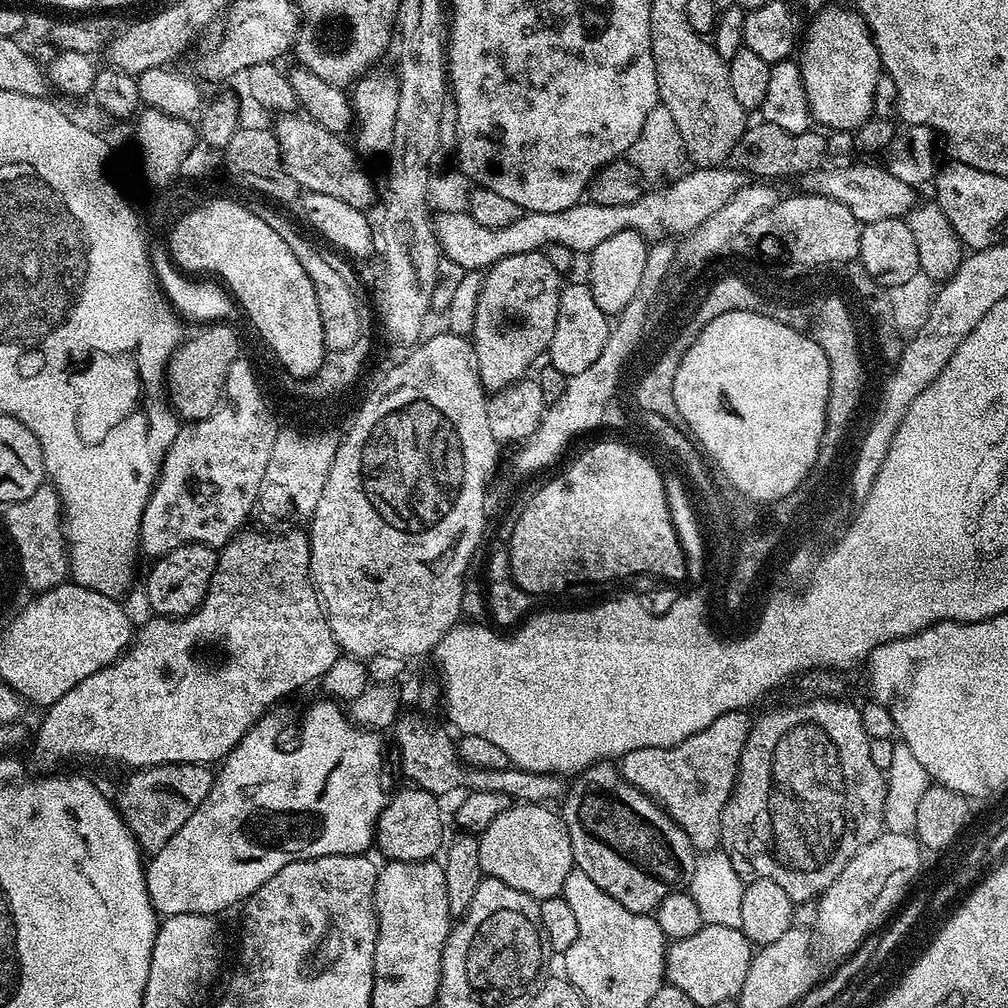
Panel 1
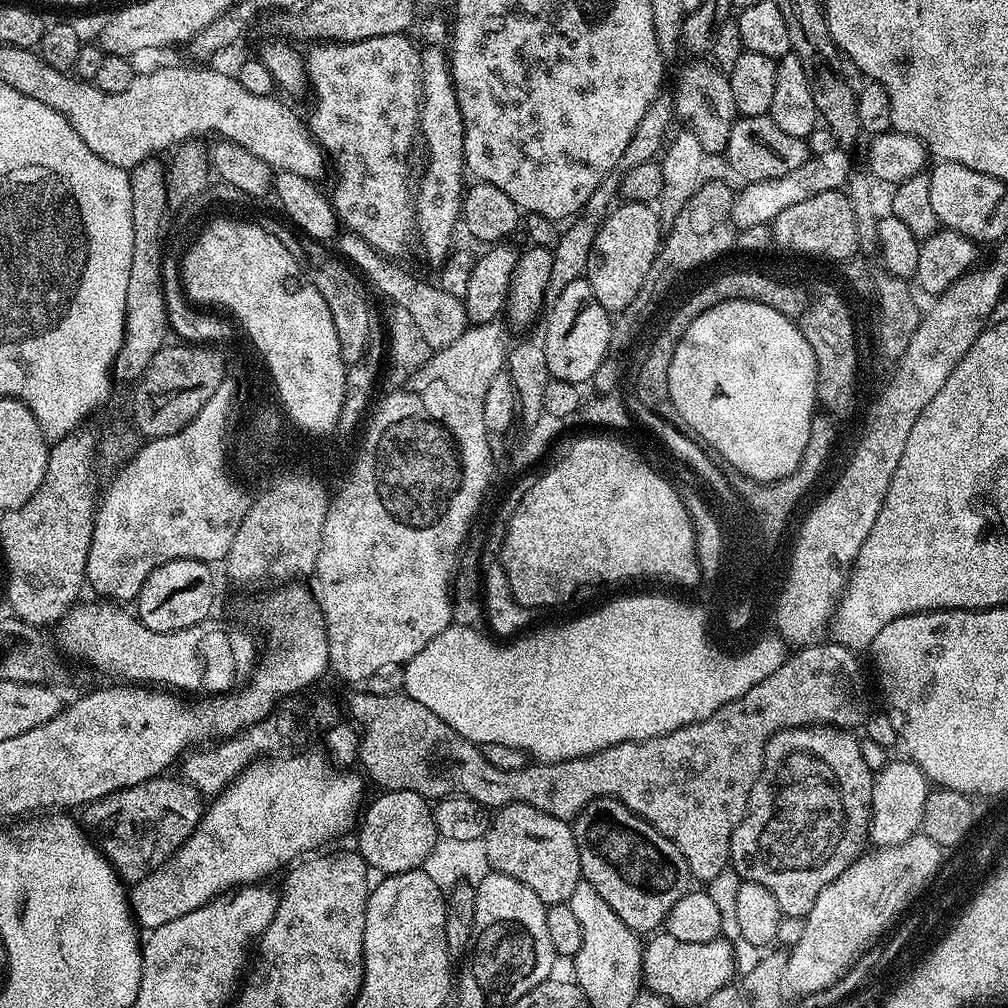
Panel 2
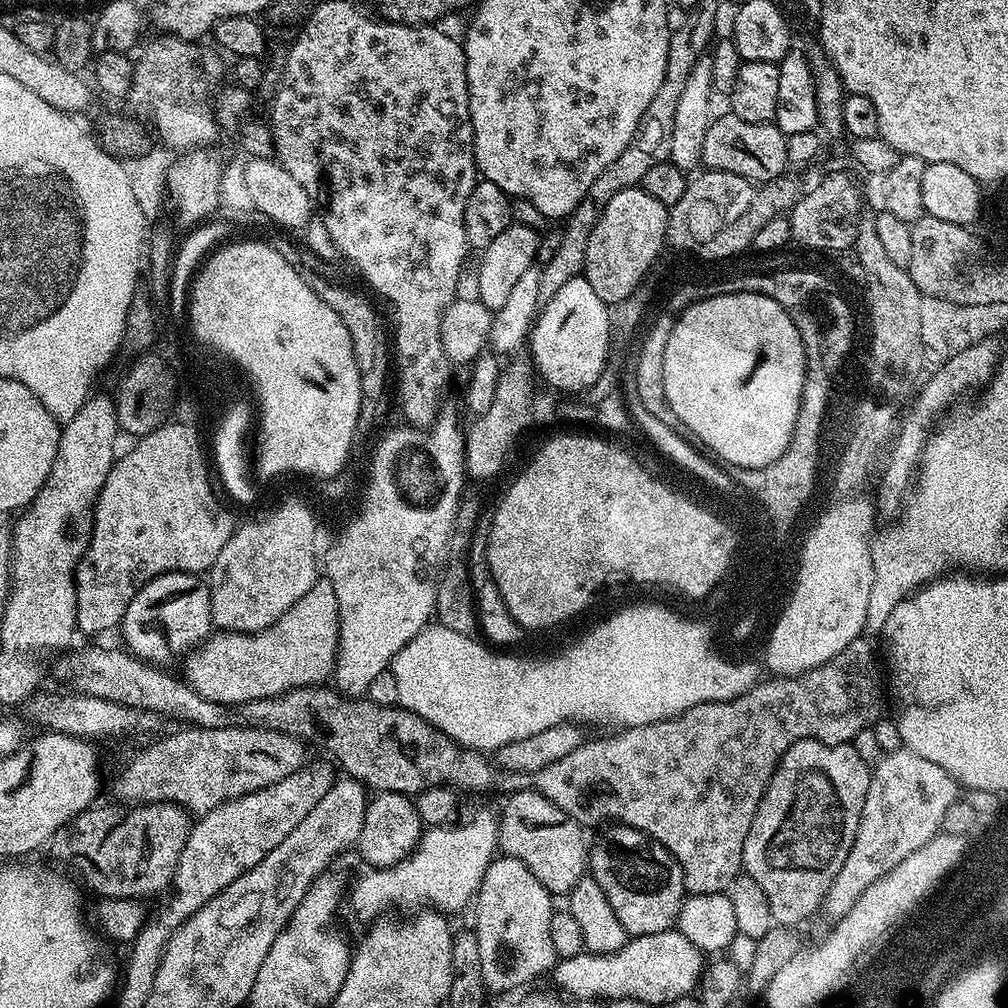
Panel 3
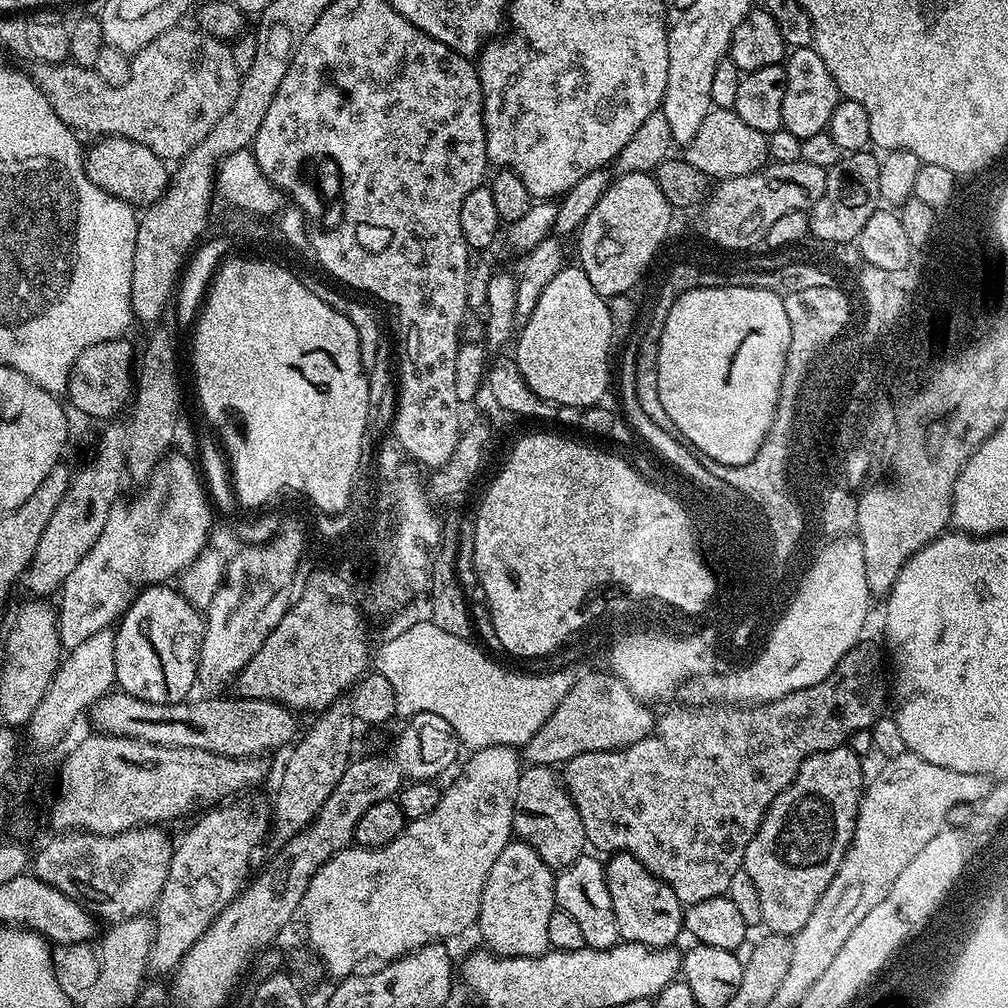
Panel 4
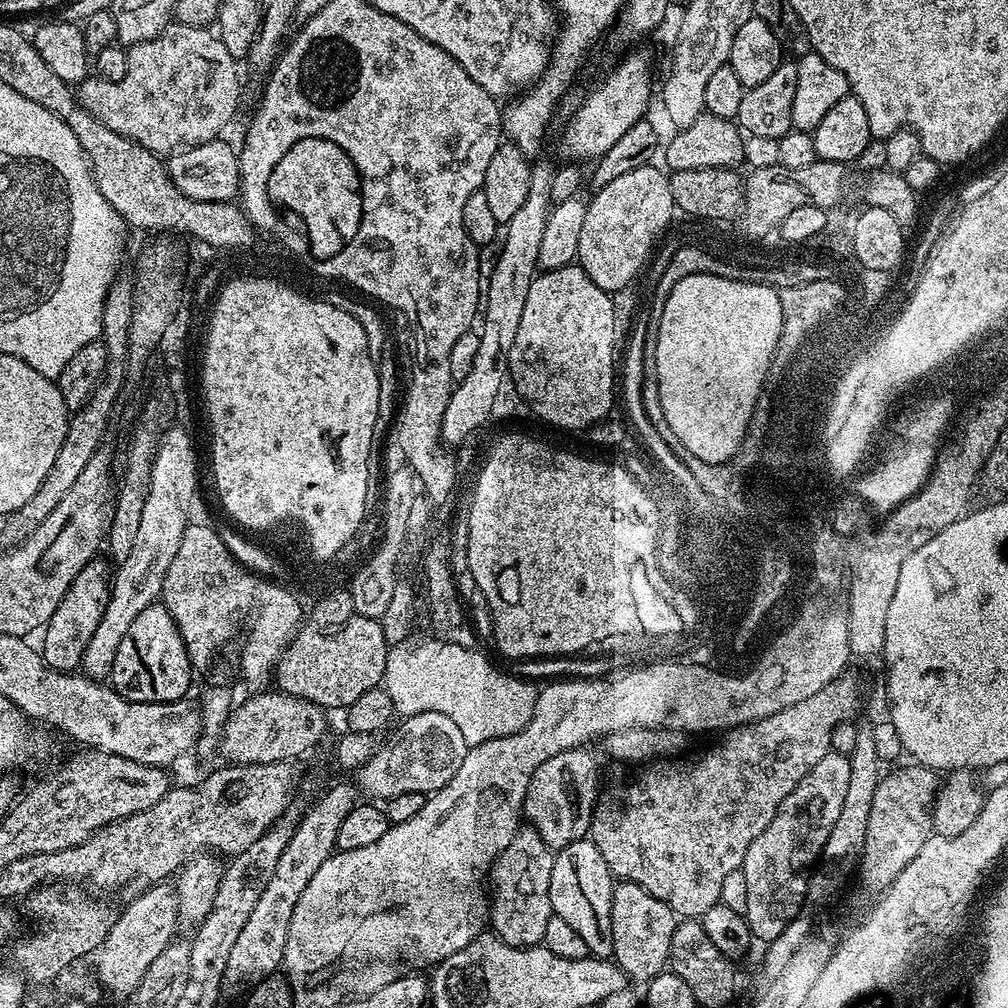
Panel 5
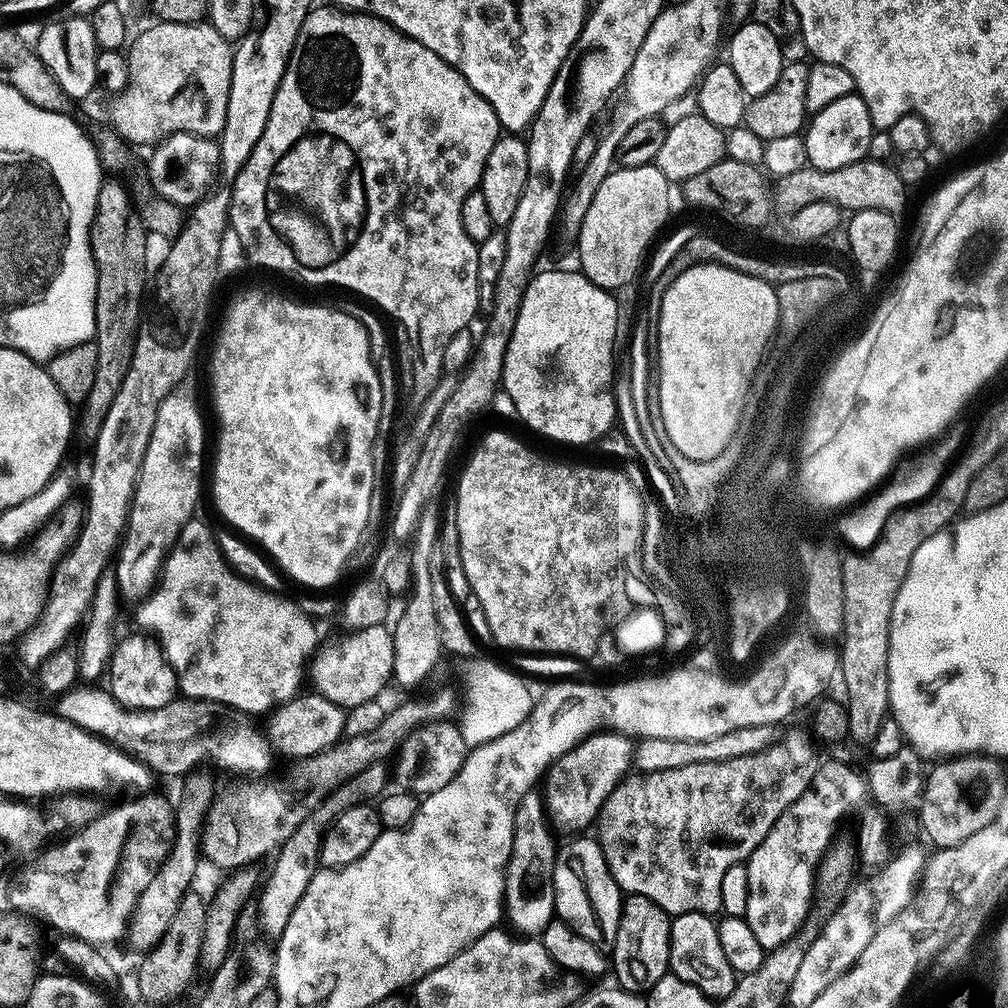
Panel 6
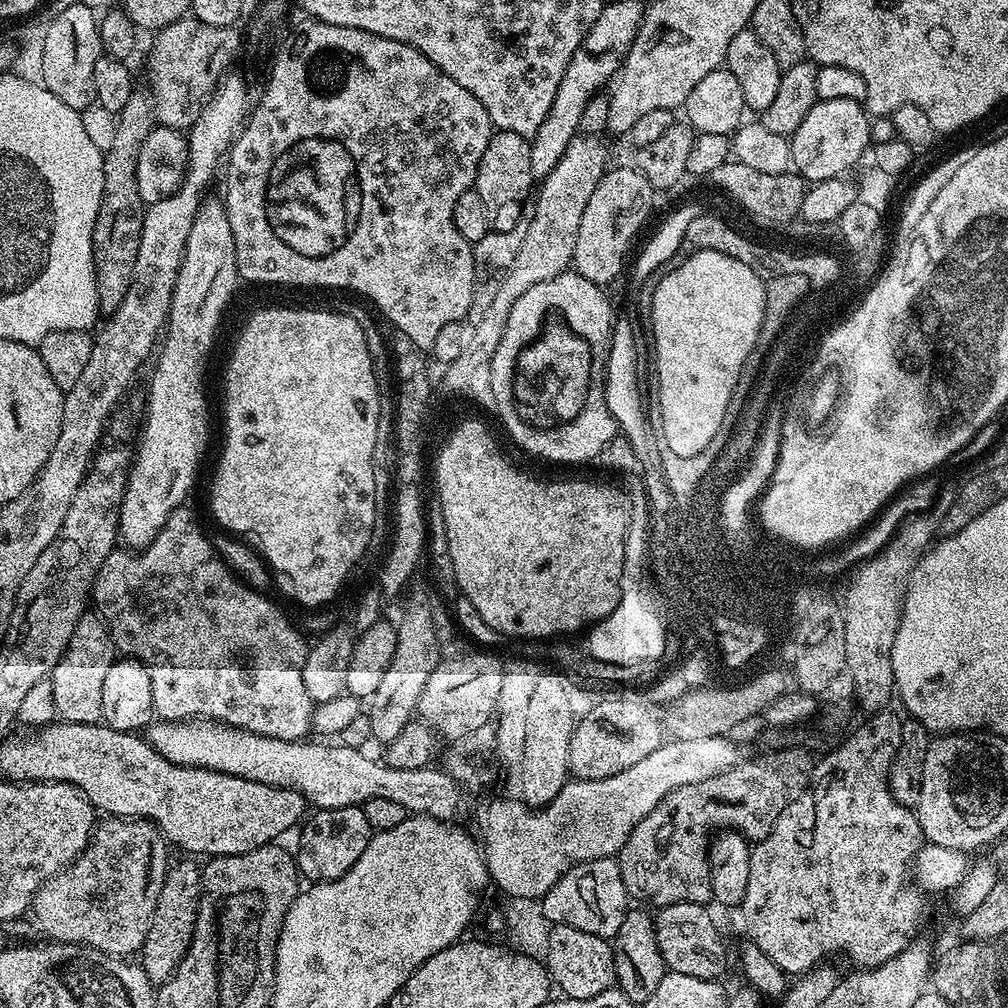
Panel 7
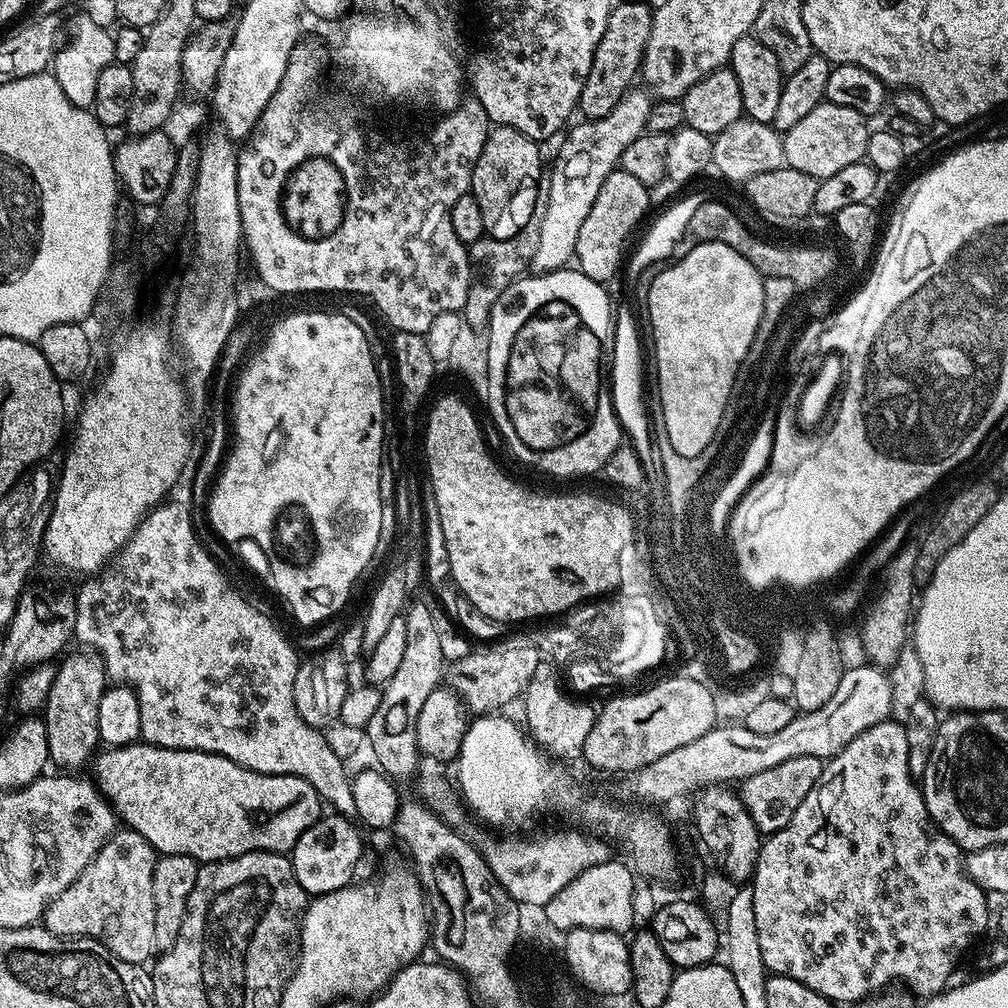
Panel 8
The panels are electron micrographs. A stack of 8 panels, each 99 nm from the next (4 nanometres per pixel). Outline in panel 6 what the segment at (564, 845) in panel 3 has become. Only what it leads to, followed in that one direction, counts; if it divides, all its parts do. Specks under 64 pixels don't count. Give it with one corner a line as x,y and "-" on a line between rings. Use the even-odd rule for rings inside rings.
597,730
559,756
542,780
544,808
548,811
549,821
557,829
565,828
575,833
580,830
575,828
582,827
591,816
593,819
616,785
629,775
633,767
633,749
633,741
623,733

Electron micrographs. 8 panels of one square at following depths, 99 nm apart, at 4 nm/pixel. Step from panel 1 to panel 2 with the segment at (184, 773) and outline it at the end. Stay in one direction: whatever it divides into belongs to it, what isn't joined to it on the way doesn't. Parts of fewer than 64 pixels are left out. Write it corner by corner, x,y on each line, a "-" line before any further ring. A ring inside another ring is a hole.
165,774
95,800
83,809
82,820
117,876
135,882
158,870
186,843
205,811
205,801
187,780

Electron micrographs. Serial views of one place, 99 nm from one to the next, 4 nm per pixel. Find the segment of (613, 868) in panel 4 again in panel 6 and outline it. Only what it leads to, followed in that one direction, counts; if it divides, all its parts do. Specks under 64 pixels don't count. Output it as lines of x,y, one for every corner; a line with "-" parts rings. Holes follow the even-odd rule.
625,895
620,905
620,921
616,941
610,949
610,968
621,985
630,992
639,993
640,987
657,984
669,975
670,926
672,921
650,898

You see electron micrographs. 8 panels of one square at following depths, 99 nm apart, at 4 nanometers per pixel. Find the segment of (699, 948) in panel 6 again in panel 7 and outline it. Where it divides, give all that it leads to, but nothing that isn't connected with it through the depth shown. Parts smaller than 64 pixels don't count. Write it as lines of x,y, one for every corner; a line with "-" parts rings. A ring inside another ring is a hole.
678,902
665,904
655,913
654,923
658,950
664,959
664,967
669,972
690,974
690,978
720,980
728,968
728,952
724,949
724,940
716,929
716,920
708,913
703,904

